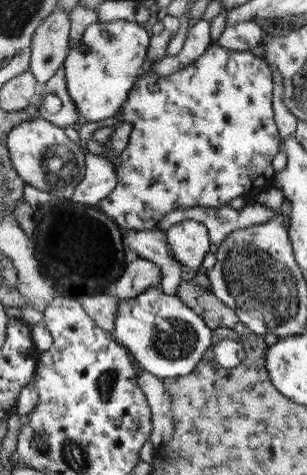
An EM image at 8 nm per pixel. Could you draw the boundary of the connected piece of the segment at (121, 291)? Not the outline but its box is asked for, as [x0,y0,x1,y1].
[111,257,162,303]

